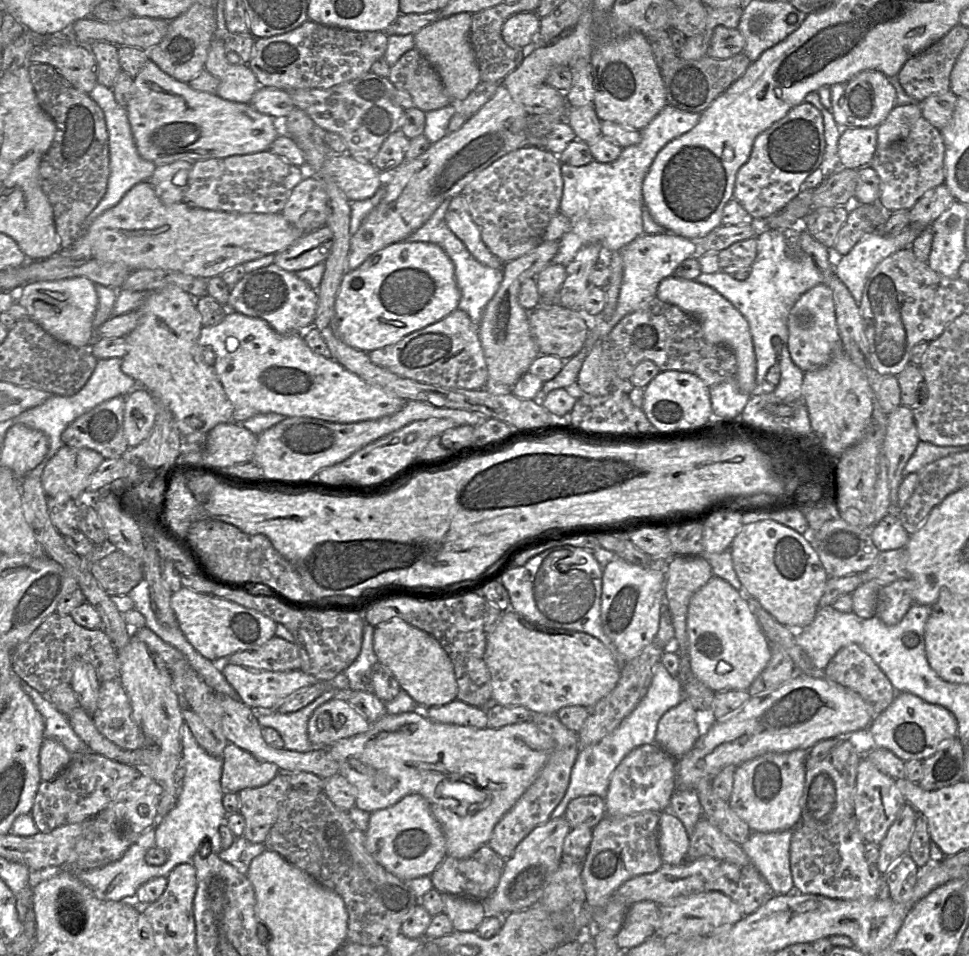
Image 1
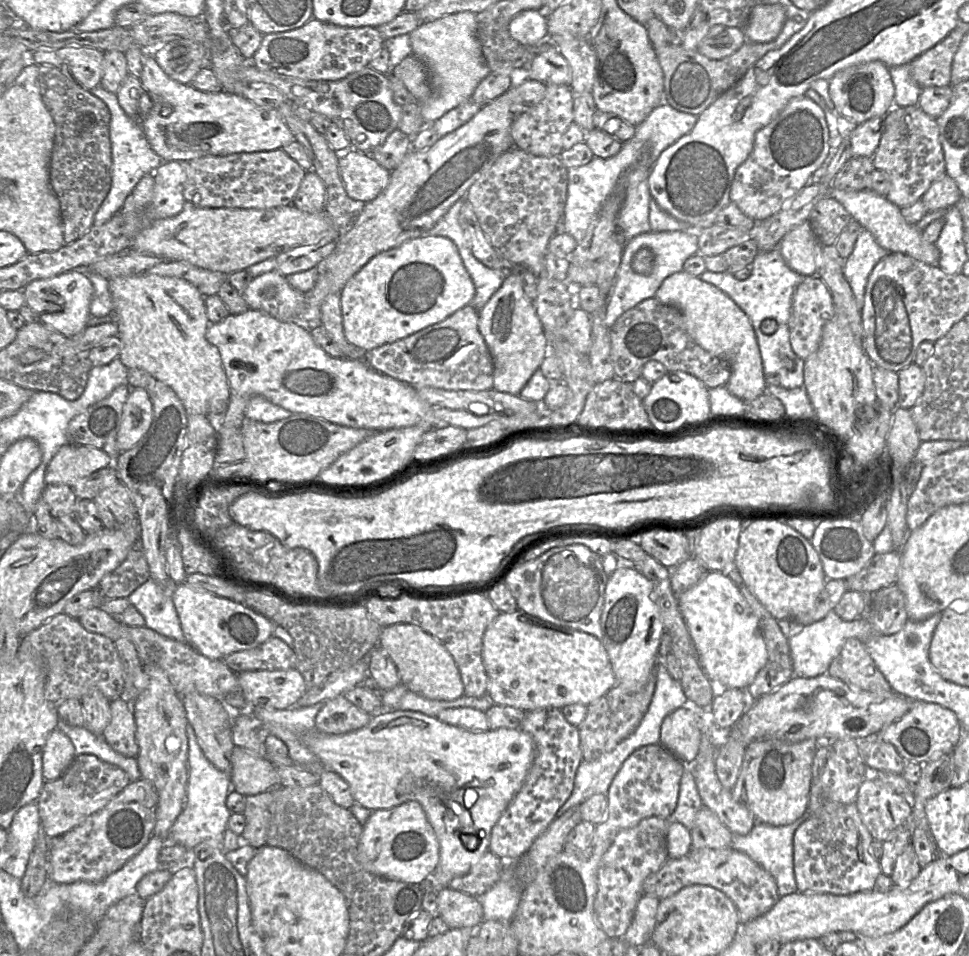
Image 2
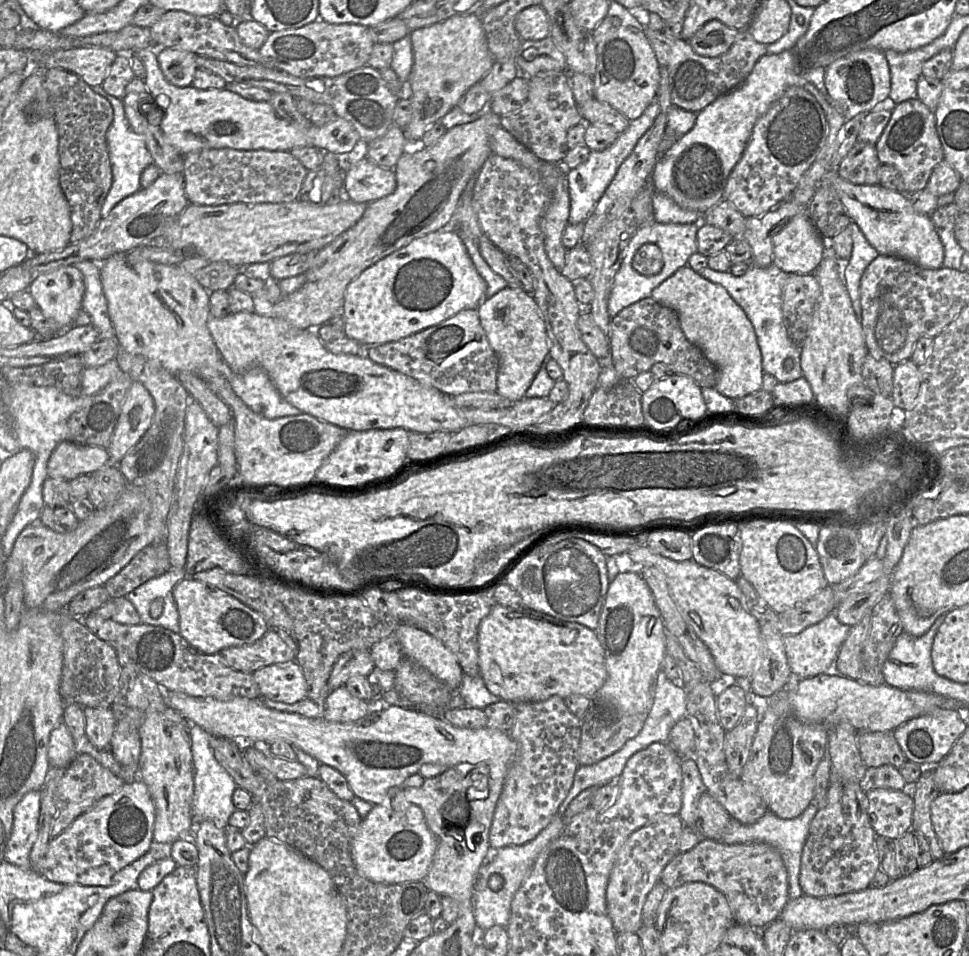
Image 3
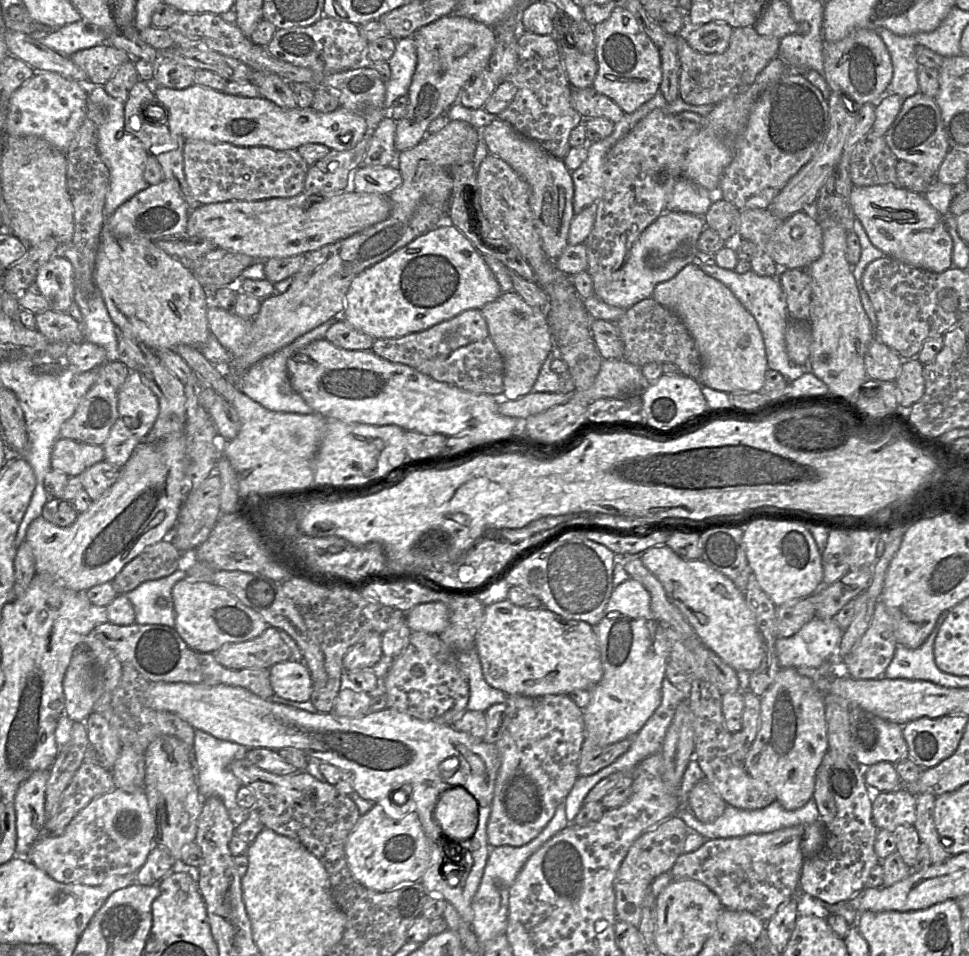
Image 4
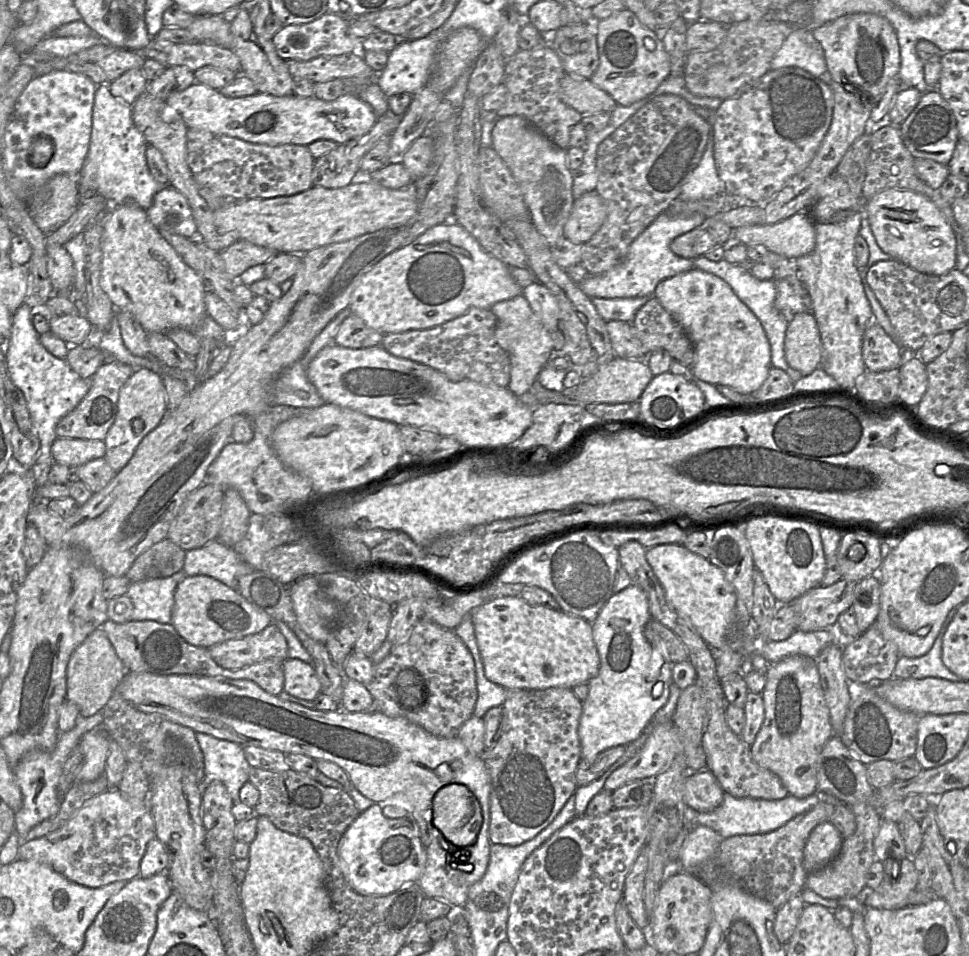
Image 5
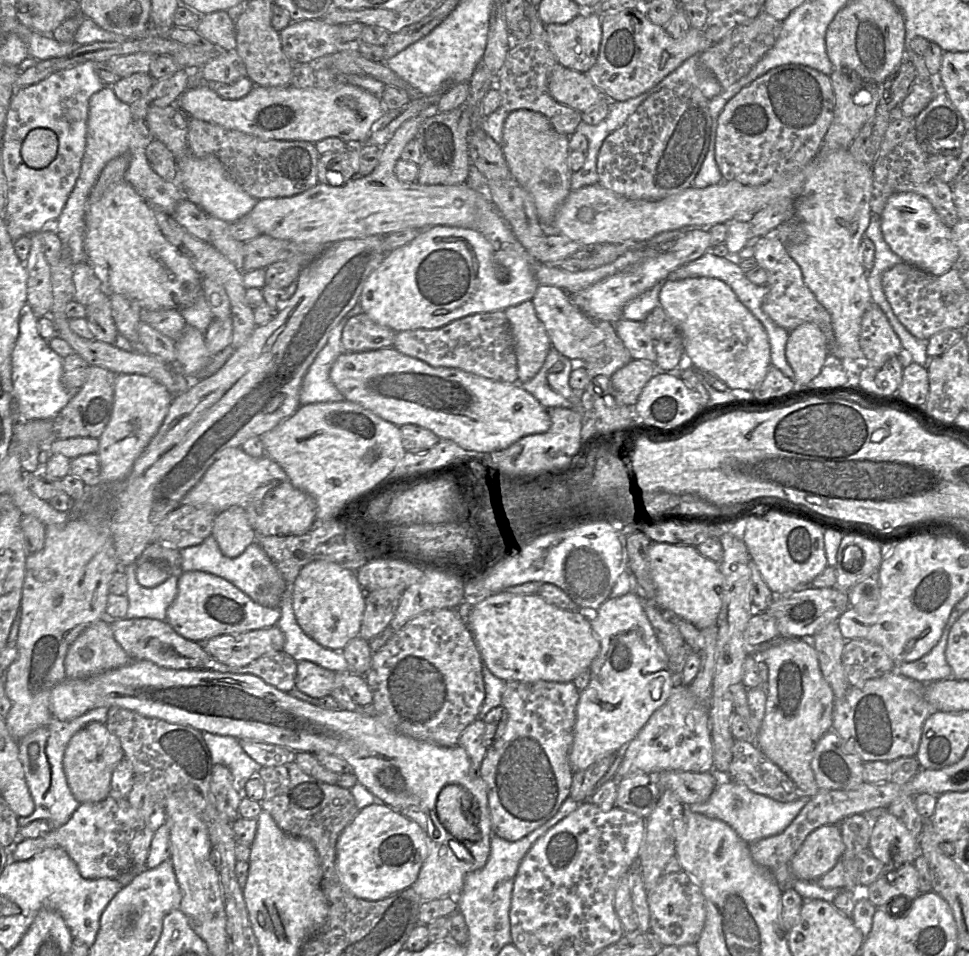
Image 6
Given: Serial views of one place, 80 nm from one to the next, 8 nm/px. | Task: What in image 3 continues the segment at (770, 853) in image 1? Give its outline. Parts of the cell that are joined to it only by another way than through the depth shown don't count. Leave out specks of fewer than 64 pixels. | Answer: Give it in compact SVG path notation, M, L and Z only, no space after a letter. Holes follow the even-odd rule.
M811 803L803 813L792 819L782 819L774 813L767 811L764 816L750 825L742 824L731 818L720 842L732 845L766 843L773 846L780 853L788 873L789 897L790 899L795 899L804 894L799 884L801 856L805 841L809 834L810 823L818 810L817 805L815 803Z

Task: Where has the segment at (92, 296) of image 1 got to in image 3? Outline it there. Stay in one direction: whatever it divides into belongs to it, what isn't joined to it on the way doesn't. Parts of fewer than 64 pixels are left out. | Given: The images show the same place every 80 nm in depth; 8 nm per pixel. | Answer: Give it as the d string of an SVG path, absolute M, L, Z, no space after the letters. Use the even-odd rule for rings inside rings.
M69 265L39 274L28 291L46 317L71 327L82 309L85 285L81 272Z

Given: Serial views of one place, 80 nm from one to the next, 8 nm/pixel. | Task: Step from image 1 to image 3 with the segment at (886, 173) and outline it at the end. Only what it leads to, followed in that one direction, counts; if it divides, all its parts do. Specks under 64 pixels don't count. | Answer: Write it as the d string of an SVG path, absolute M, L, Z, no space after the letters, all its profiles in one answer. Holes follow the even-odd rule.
M918 98L897 104L892 116L876 143L878 159L882 165L891 165L901 174L907 195L926 188L932 171L944 159L943 147L936 128L936 117Z

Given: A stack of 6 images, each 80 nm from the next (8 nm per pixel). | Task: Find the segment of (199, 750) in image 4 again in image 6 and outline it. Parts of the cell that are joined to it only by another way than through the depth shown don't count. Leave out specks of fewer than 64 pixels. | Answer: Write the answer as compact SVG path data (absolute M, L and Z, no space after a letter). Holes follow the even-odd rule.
M202 732L202 736L210 751L213 764L228 767L235 788L243 794L246 783L257 775L261 766L244 751L238 739L209 732Z

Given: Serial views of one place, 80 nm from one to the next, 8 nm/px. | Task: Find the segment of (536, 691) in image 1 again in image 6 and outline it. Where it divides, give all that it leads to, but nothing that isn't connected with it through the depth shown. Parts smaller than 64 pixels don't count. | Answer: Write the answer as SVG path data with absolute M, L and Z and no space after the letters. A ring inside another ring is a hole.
M506 591L494 593L482 601L478 602L471 609L468 616L468 626L472 632L475 644L480 652L482 664L485 664L493 675L507 681L536 682L539 680L549 682L573 682L573 680L583 671L589 670L589 667L595 657L599 654L600 644L597 636L594 634L590 619L584 611L567 611L558 608L555 605L547 603L542 597L536 594L512 594Z

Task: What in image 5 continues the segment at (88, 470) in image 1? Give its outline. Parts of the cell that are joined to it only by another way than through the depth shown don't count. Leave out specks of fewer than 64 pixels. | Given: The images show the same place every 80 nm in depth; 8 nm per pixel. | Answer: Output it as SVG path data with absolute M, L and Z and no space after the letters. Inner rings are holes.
M58 438L51 446L53 462L75 468L97 458L103 458L106 453L104 440Z

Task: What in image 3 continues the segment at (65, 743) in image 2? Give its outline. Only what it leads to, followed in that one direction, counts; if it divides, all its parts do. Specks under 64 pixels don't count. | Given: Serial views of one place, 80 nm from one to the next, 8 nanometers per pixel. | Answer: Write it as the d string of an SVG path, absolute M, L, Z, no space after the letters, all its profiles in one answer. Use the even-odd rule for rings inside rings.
M60 721L49 737L47 755L50 768L66 769L77 754L72 735L67 726Z

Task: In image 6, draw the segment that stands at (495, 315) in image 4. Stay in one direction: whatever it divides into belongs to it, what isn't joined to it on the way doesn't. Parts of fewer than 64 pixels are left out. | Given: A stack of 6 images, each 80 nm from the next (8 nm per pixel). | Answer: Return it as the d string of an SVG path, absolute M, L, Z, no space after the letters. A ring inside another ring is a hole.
M531 301L509 307L504 313L511 326L518 384L524 384L533 379L542 368L552 345Z

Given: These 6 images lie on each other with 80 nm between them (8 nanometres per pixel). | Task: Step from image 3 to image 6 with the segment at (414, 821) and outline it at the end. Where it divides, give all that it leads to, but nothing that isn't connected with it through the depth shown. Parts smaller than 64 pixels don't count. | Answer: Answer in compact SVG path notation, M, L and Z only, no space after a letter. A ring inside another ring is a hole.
M381 802L359 810L336 843L336 865L342 884L353 896L369 901L382 900L411 887L427 856L426 834L421 827Z

